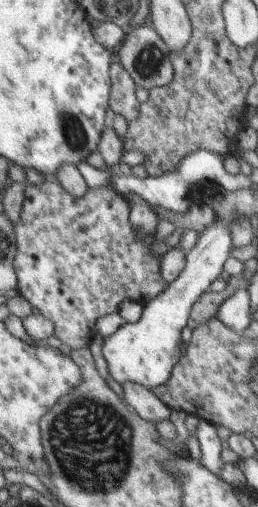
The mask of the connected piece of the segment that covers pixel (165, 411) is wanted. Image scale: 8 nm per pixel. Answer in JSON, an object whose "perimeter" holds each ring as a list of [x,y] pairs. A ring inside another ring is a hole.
{"perimeter":[[[125,382],[117,389],[125,403],[144,420],[161,423],[168,419],[171,409],[159,401],[151,390],[131,382]]]}

